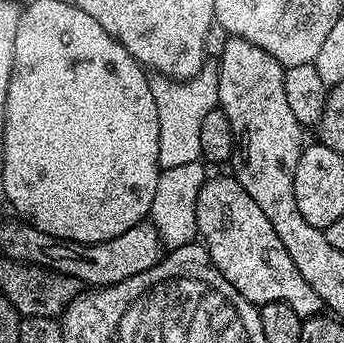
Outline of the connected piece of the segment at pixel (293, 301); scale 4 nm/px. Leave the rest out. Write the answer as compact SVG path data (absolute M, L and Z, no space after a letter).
M234 176L208 177L197 196L197 234L207 247L211 263L245 300L256 304L284 302L304 320L324 309L317 292L313 292L313 288L305 284L305 276L297 272L297 264L293 264L289 252L285 252L285 244L281 244L277 232L273 232L273 224L269 224L265 212L257 208L257 203Z

